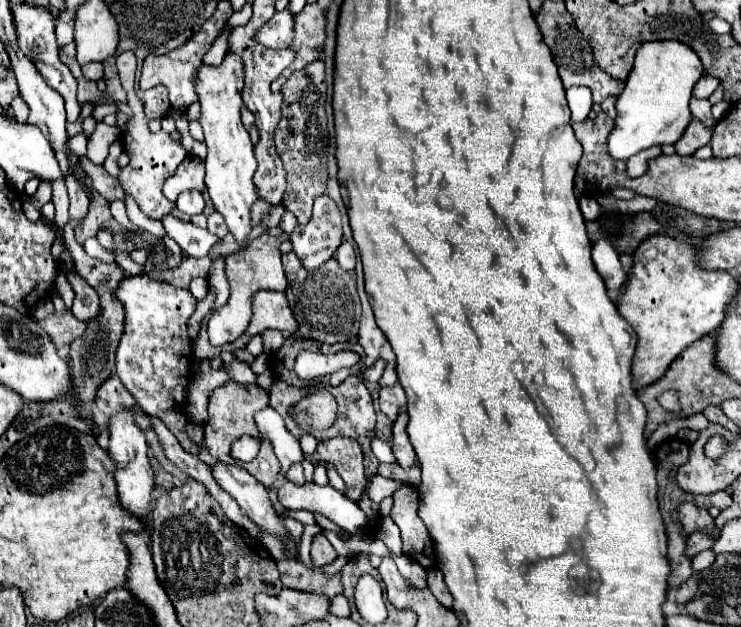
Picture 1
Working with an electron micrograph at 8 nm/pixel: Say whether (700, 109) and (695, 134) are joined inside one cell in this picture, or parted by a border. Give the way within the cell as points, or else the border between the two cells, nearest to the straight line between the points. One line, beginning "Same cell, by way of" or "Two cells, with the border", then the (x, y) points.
Two cells, with the border (693, 117), (700, 120), (700, 122), (703, 125), (705, 125), (706, 128), (708, 128), (708, 130), (713, 131)

